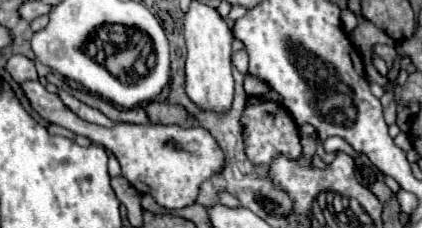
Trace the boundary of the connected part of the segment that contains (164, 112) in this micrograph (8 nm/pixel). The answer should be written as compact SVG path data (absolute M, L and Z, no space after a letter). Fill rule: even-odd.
M148 103L144 107L148 113L148 119L152 125L180 125L180 127L192 127L196 121L194 117L188 117L188 113L170 103Z

